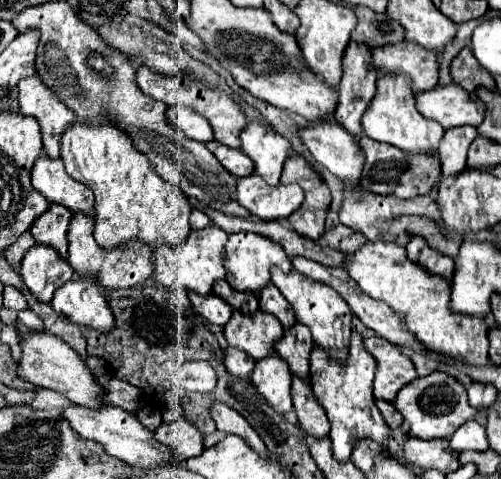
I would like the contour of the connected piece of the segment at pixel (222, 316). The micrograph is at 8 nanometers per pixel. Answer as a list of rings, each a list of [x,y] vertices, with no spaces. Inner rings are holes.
[[[188,292],[188,298],[192,302],[192,308],[196,314],[200,314],[208,324],[224,328],[232,316],[232,308],[224,304],[218,296],[196,296],[196,292]]]

